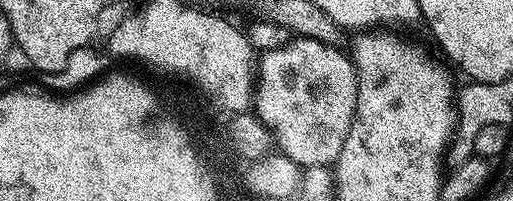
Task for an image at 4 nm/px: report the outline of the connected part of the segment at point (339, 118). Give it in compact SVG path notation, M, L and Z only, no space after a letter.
M302 36L280 48L261 52L256 63L256 86L252 91L252 111L263 123L279 154L288 156L299 168L329 166L338 159L354 119L358 75L354 63L335 44Z

